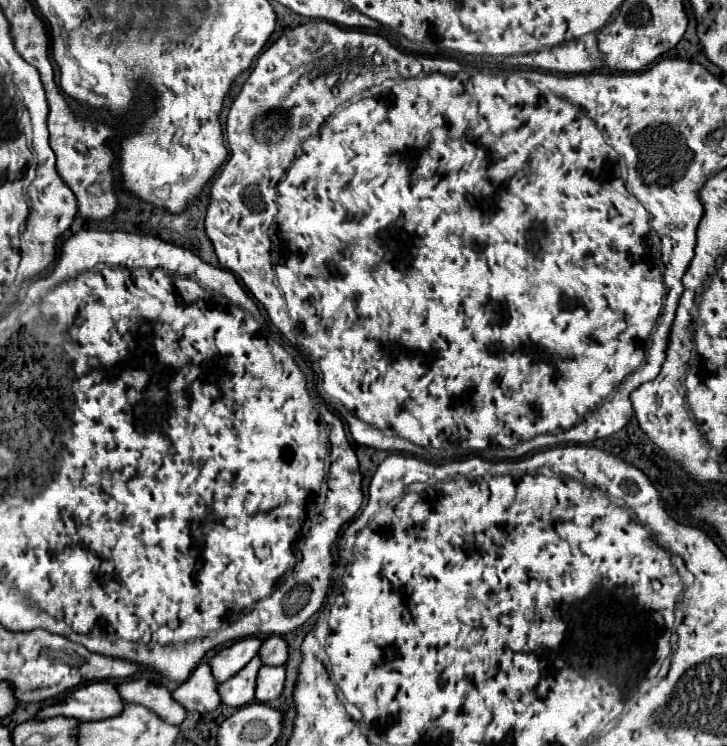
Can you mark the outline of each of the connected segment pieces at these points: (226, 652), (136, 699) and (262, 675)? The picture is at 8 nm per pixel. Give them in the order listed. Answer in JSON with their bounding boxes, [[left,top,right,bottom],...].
[[209,637,261,683],[117,679,187,725],[255,667,285,703]]

